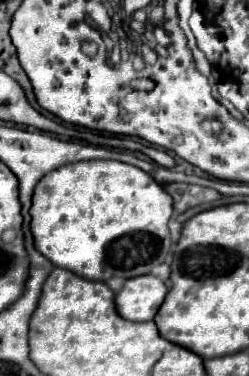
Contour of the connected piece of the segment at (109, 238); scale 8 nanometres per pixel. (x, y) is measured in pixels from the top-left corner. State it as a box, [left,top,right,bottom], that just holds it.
[31,161,173,281]

